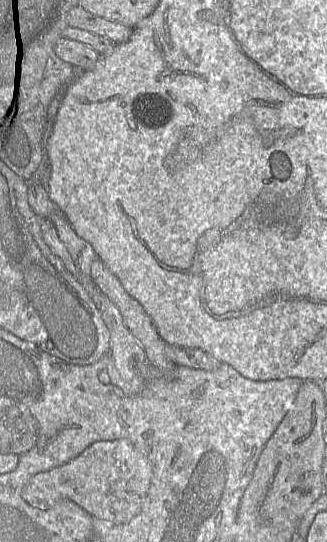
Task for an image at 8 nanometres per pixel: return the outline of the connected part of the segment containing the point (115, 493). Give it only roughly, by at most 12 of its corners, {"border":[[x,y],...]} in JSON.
{"border":[[128,439],[97,441],[34,475],[21,496],[68,499],[125,524],[139,512],[149,460]]}

